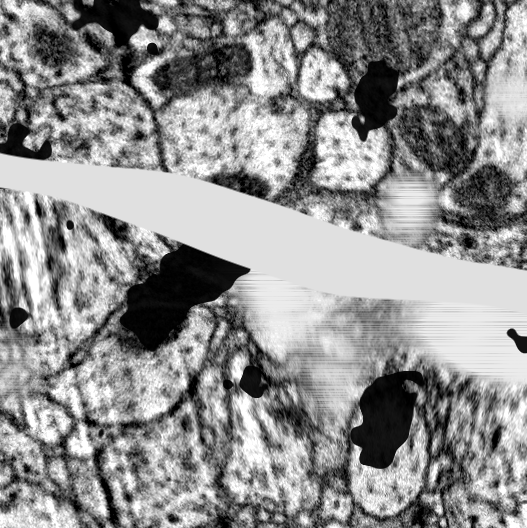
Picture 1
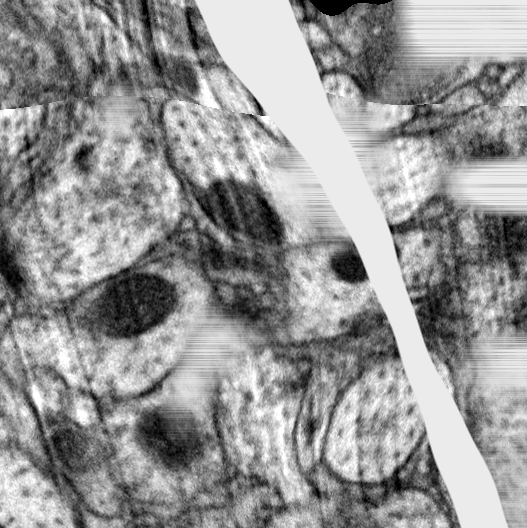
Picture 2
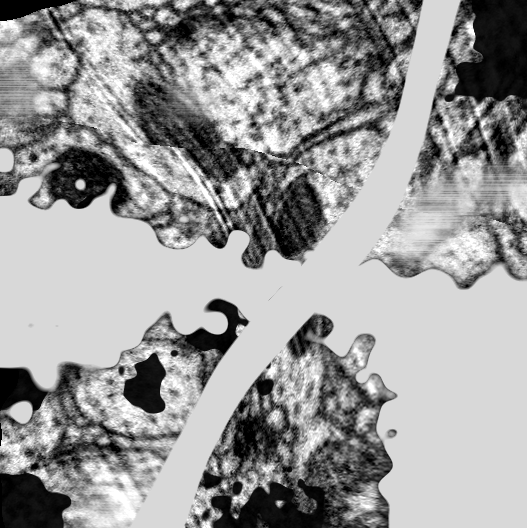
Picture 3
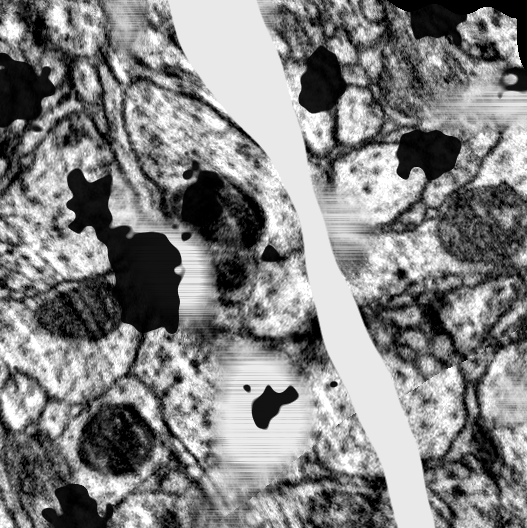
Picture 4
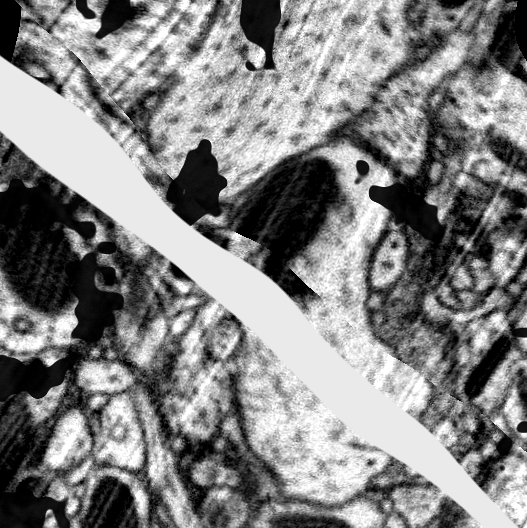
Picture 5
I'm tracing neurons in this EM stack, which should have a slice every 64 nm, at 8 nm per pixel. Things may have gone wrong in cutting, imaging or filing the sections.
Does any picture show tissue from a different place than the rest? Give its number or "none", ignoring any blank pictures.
5

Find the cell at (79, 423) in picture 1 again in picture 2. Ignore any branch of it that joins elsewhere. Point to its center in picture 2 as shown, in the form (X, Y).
(85, 412)

